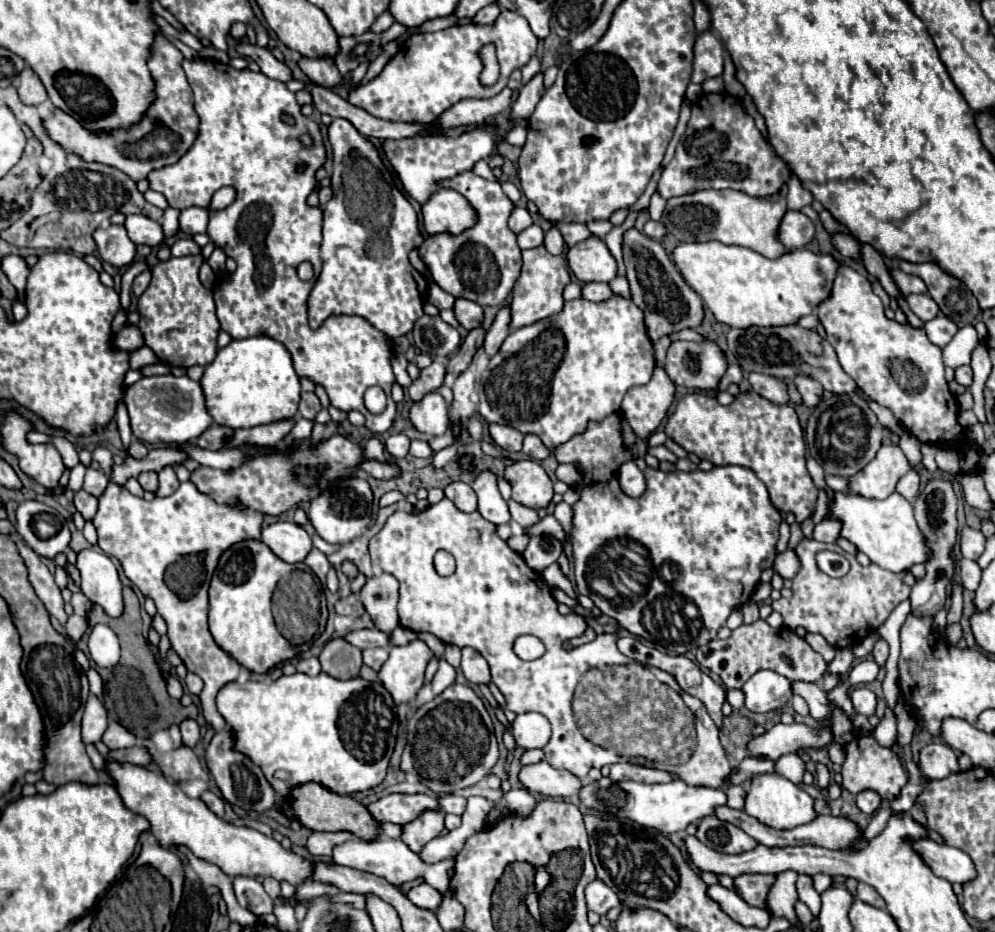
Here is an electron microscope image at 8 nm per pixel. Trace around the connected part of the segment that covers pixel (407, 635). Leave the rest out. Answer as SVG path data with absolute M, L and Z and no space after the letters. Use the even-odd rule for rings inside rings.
M398 626L394 632L392 632L392 644L394 646L404 646L408 644L411 640L416 638L416 633L408 628Z

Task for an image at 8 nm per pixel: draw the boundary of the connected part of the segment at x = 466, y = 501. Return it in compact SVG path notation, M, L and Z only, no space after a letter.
M452 482L444 488L444 494L448 500L452 500L456 504L458 510L462 512L474 512L476 510L476 494L472 492L472 488L464 482Z

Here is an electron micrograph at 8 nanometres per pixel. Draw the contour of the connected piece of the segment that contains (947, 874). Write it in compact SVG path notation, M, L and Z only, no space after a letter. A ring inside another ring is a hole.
M906 838L906 842L912 846L912 850L922 858L922 862L936 876L940 876L952 884L954 882L964 884L964 882L972 880L972 876L976 876L976 870L974 870L970 856L960 852L958 848L938 844L930 838L918 838L918 840Z

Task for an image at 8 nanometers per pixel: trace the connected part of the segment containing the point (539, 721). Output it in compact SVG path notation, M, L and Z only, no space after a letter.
M538 712L518 714L512 722L512 736L520 748L544 748L550 736L550 724Z

